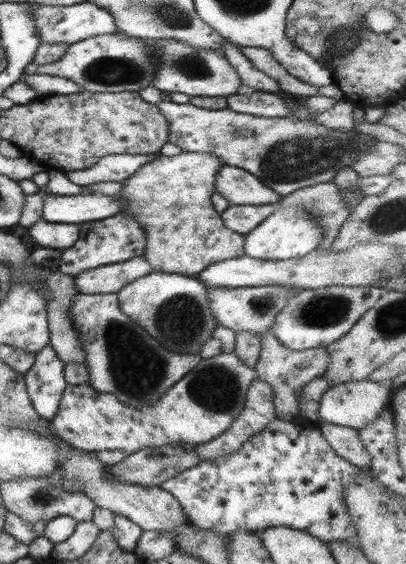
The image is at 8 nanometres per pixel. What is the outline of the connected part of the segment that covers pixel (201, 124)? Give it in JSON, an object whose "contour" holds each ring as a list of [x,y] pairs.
{"contour":[[[161,101],[156,107],[168,124],[169,143],[187,152],[213,153],[224,165],[233,165],[255,176],[264,186],[279,194],[280,199],[298,189],[331,181],[343,168],[351,167],[359,154],[369,153],[373,142],[377,142],[373,136],[358,131],[325,128],[309,119],[260,117],[233,112],[227,107],[211,110],[173,101]]]}

